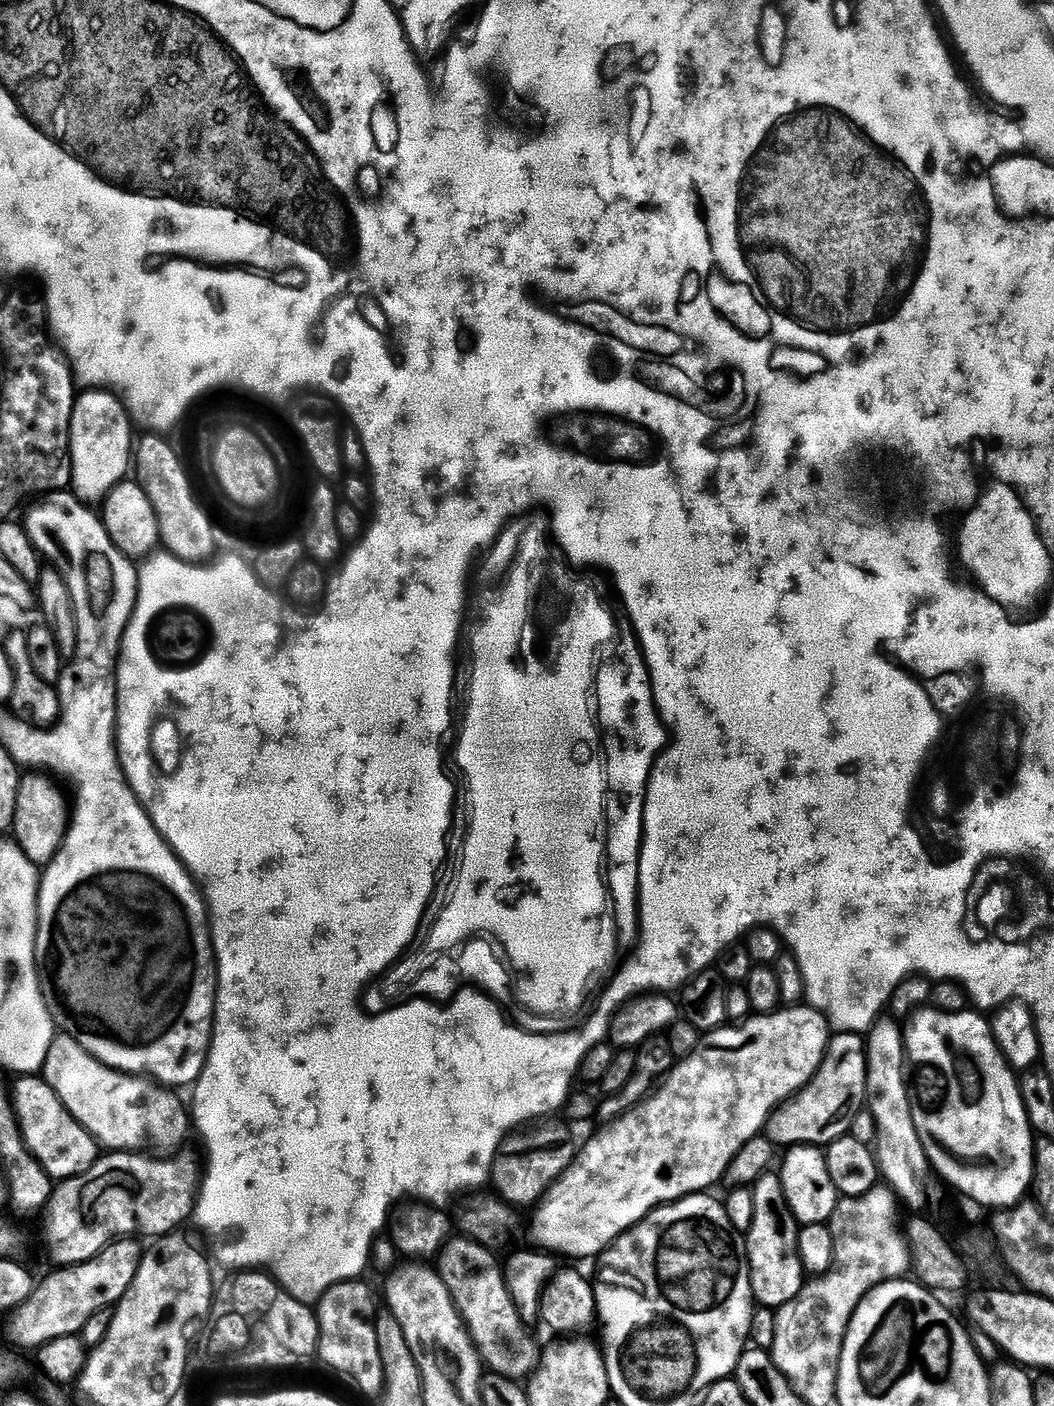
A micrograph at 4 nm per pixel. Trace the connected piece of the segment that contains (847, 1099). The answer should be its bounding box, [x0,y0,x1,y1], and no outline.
[766,1032,868,1146]

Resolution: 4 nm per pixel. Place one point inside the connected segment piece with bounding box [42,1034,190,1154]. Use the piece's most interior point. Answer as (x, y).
(124, 1113)

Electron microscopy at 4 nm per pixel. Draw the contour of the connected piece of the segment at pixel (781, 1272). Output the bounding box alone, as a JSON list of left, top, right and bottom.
[746,1174,806,1310]

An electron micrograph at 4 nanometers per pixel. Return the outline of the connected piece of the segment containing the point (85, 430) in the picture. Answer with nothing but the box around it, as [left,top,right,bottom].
[68,390,134,505]

